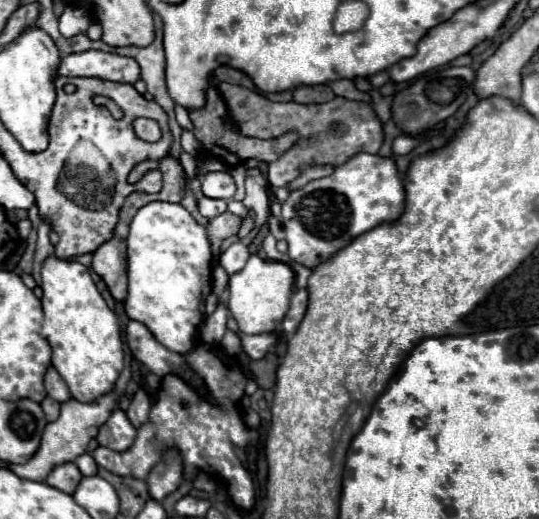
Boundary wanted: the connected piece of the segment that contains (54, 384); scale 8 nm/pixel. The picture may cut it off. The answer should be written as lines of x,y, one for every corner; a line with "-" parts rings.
48,367
46,377
44,377
44,387
46,387
46,393
52,399
56,399
58,403
64,403
64,401
70,399
70,391
68,391
64,379
60,377
60,373
54,367

